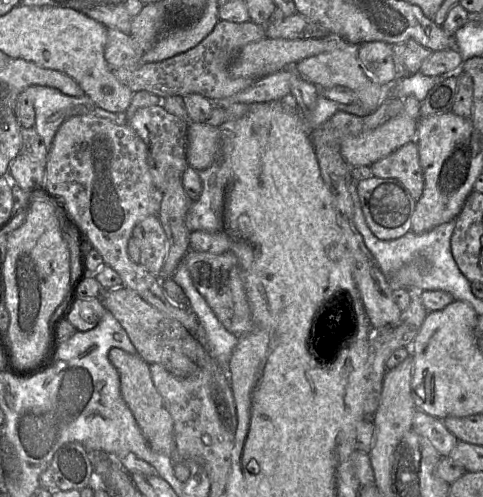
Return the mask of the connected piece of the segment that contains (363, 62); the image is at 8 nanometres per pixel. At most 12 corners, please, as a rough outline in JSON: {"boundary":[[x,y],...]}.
{"boundary":[[392,46],[356,47],[364,72],[378,85],[399,80]]}

